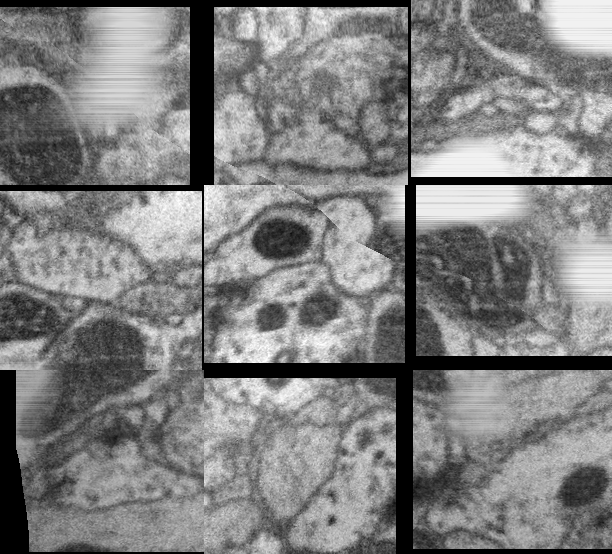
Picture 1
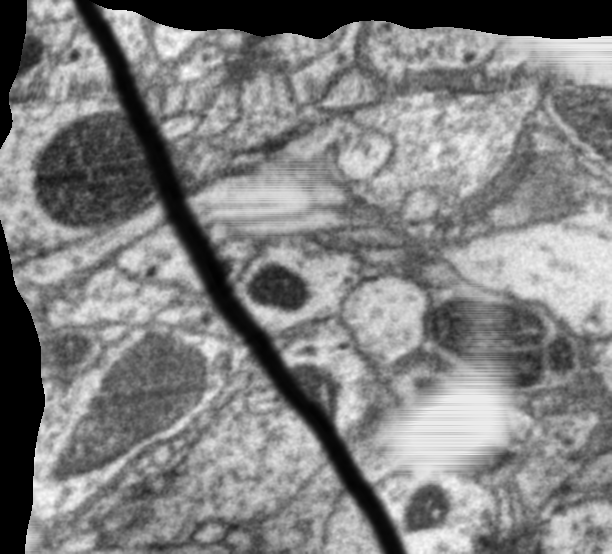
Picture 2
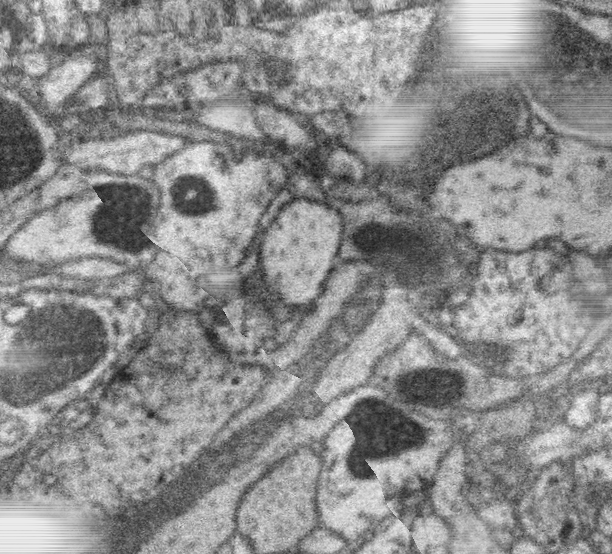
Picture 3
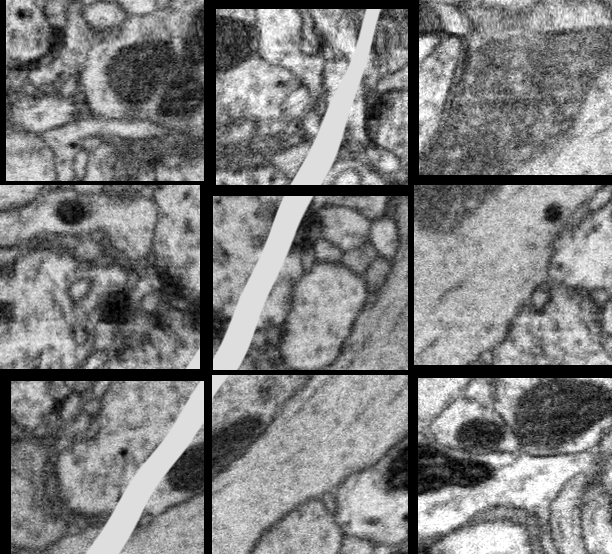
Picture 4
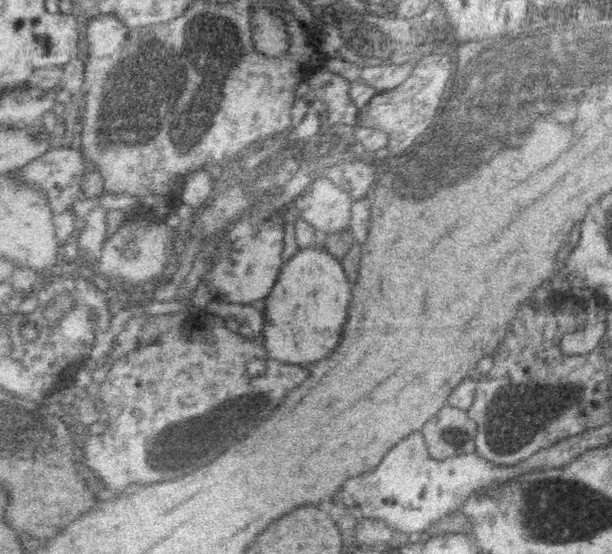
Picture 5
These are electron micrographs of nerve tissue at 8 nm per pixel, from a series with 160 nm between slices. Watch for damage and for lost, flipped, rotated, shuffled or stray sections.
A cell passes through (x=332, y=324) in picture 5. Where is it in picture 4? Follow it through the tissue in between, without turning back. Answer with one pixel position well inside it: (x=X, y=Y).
(x=327, y=302)

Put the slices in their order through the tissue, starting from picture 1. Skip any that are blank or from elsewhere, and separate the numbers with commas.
1, 2, 3, 4, 5

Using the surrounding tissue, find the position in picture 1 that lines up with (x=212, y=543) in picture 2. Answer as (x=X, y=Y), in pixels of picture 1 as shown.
(x=185, y=508)

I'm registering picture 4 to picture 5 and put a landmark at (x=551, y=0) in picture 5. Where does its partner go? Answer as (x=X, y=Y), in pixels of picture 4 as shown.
(x=553, y=3)

